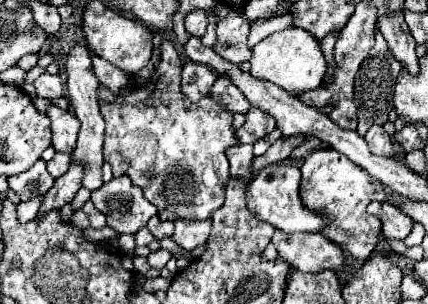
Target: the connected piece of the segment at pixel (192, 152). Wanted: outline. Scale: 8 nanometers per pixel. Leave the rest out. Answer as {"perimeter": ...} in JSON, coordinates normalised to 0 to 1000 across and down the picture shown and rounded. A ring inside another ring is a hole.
{"perimeter":[[[402,132],[374,145],[374,204],[355,250],[322,289],[290,309],[266,309],[266,336],[234,329],[234,375],[248,401],[243,441],[243,533],[262,546],[266,586],[299,572],[304,592],[332,618],[336,645],[369,678],[369,711],[379,724],[481,724],[523,671],[523,625],[537,586],[528,487],[556,474],[542,421],[537,362],[519,362],[500,316],[467,322],[463,336],[435,336],[421,289],[425,197]]]}

